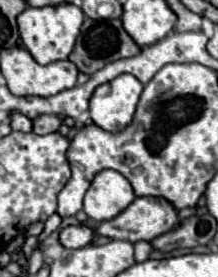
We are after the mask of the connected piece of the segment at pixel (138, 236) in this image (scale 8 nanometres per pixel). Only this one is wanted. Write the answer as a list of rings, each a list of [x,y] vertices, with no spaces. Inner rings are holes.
[[[136,198],[130,206],[126,206],[118,216],[106,222],[90,224],[90,220],[82,222],[90,226],[96,234],[126,242],[138,240],[154,240],[156,236],[172,230],[178,224],[176,208],[160,198]]]

